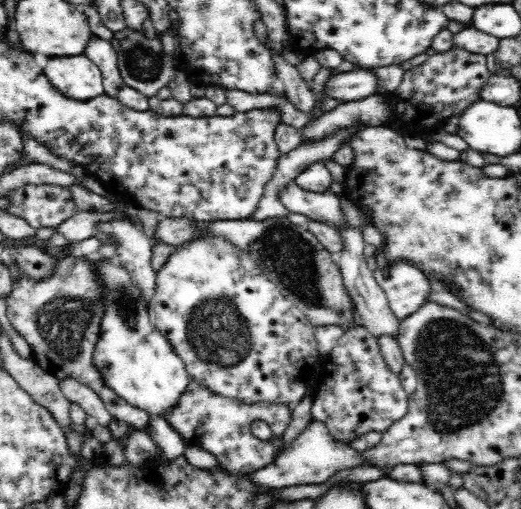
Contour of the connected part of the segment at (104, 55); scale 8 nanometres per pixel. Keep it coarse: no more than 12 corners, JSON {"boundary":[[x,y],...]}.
{"boundary":[[93,35],[85,49],[101,69],[105,95],[123,87],[117,51]]}

